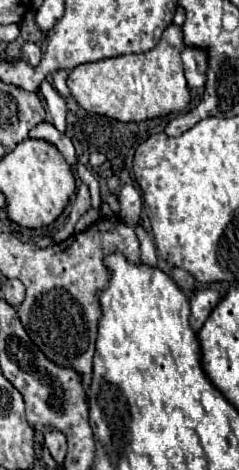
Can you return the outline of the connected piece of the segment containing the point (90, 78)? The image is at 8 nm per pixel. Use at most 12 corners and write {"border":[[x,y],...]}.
{"border":[[177,24],[153,50],[77,66],[87,112],[143,122],[191,94]]}

